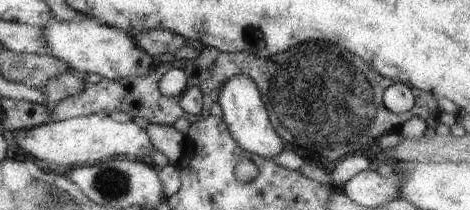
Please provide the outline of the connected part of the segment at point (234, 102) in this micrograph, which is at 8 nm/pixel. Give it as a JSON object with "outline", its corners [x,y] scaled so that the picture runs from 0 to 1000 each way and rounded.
{"outline":[[[521,357],[491,362],[470,419],[464,486],[472,514],[472,571],[479,571],[496,671],[521,729],[564,757],[581,757],[611,710],[602,667],[577,595],[564,486],[555,467],[543,381],[534,381],[530,362]]]}

